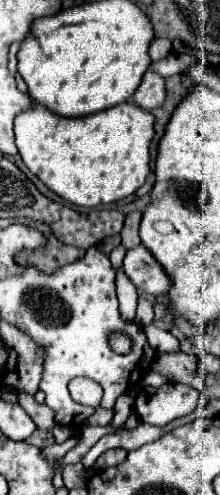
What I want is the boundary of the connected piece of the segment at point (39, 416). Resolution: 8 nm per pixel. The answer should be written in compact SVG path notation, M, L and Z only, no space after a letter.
M21 392L19 394L19 406L23 406L31 414L31 418L37 422L37 426L41 430L51 430L55 426L53 412L45 404L39 404L31 394L27 396L25 392Z

